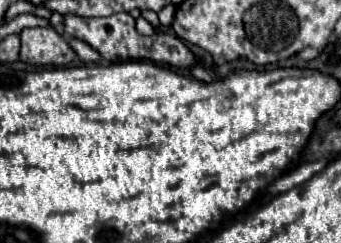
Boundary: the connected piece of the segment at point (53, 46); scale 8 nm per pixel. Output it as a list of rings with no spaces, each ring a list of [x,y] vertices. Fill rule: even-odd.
[[[35,27],[21,31],[21,61],[33,65],[69,65],[77,53],[75,49],[51,27]]]

